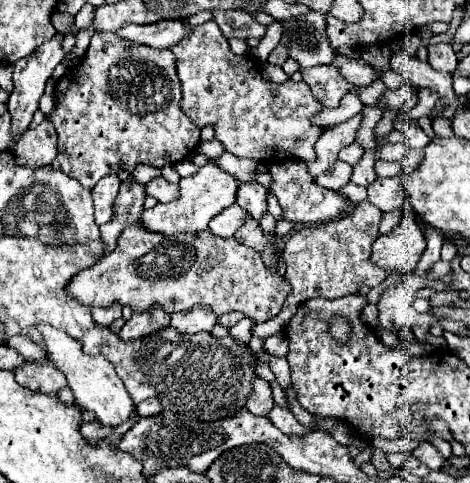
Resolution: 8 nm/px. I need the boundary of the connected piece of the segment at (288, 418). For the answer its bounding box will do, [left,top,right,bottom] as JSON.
[268,406,312,436]

